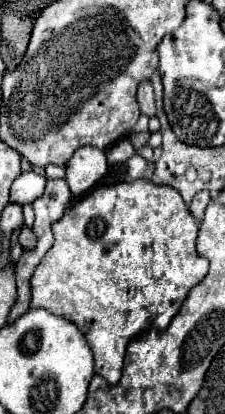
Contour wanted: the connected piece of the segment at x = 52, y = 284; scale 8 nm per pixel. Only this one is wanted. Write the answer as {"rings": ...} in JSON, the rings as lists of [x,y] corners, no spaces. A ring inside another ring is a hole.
{"rings":[[[140,178],[140,180],[134,180],[134,182],[122,182],[122,184],[116,184],[116,186],[102,186],[102,188],[92,190],[82,200],[78,200],[76,204],[72,204],[70,210],[64,212],[64,216],[58,222],[52,224],[52,234],[54,234],[54,244],[46,252],[46,256],[42,258],[42,262],[38,264],[38,268],[34,270],[34,276],[30,280],[30,288],[32,288],[30,308],[44,308],[44,310],[48,310],[48,312],[52,312],[56,316],[62,316],[62,318],[74,322],[78,326],[78,330],[84,334],[86,342],[90,344],[90,348],[94,352],[94,374],[102,376],[108,384],[118,384],[120,374],[122,374],[124,352],[126,352],[126,346],[130,344],[130,340],[134,336],[150,330],[152,326],[156,330],[168,328],[172,316],[176,316],[176,312],[180,310],[180,306],[182,306],[186,294],[190,292],[190,288],[196,286],[208,274],[208,262],[196,250],[198,224],[196,224],[194,216],[190,214],[188,206],[184,204],[182,196],[178,196],[176,188],[170,188],[166,184],[154,184],[150,180]]]}

